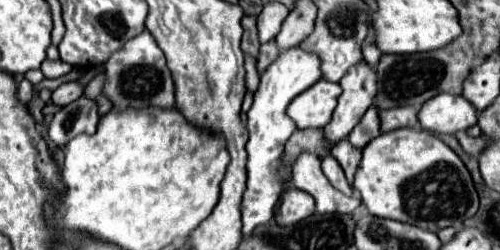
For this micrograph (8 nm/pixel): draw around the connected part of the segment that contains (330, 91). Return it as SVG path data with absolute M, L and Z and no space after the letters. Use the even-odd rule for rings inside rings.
M318 80L314 86L310 86L306 92L298 94L290 102L288 116L296 122L300 130L324 128L330 122L340 94L340 84Z

